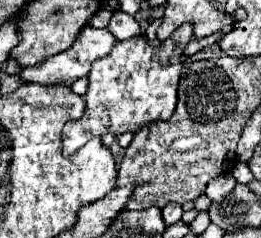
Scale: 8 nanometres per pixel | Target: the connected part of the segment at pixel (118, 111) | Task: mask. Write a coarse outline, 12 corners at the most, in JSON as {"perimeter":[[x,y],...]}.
{"perimeter":[[185,22],[165,44],[117,42],[87,76],[87,108],[63,152],[169,120]]}

